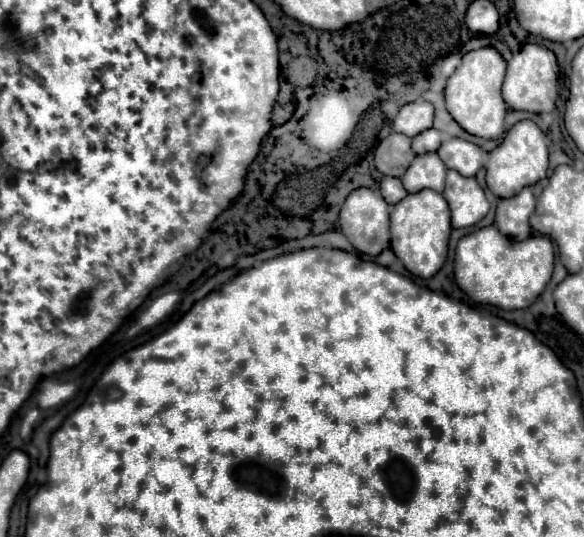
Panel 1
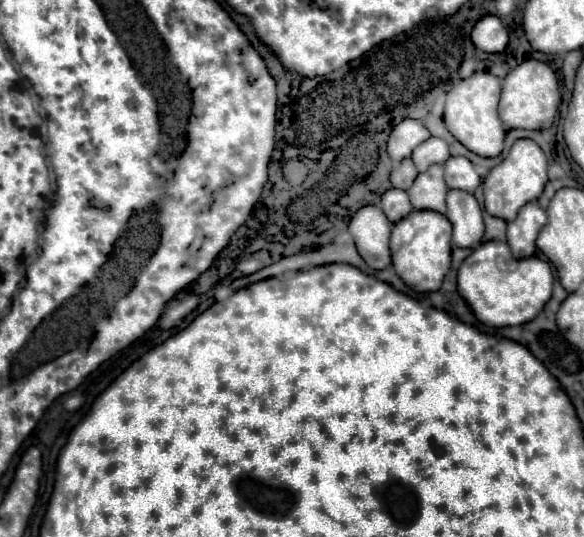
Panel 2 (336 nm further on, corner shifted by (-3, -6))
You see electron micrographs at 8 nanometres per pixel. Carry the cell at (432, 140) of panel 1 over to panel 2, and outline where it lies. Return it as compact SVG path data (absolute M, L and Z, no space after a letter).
M429 137L425 143L417 145L411 155L411 159L415 161L419 171L427 171L429 165L433 165L433 163L445 163L445 159L449 159L449 157L451 157L449 147L439 137Z

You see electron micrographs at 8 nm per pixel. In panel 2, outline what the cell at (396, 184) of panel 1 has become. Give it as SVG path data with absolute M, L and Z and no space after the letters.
M401 189L385 191L381 197L381 209L385 211L391 223L397 223L397 219L403 219L407 213L413 211L407 191L401 191Z

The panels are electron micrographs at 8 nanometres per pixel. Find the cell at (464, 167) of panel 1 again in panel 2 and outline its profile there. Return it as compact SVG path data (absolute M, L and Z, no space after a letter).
M449 157L445 163L445 181L449 183L449 189L463 189L473 193L481 183L481 177L467 157Z

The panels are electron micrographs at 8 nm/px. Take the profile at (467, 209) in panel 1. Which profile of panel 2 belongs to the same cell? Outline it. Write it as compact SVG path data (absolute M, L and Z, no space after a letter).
M459 189L447 195L447 219L453 225L453 243L457 247L477 247L481 243L485 225L477 199Z

